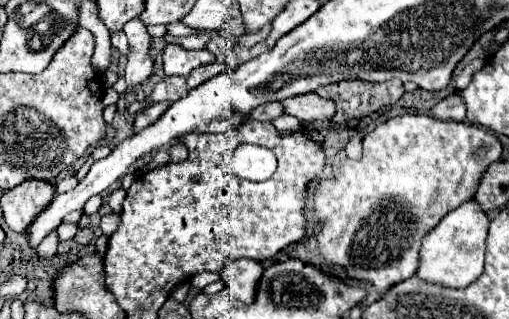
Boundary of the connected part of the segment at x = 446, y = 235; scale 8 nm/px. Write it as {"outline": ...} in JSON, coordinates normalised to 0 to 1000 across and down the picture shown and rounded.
{"outline":[[[931,630],[884,661],[849,724],[841,724],[841,737],[833,737],[817,868],[884,906],[912,906],[927,893],[951,850],[951,755],[959,730],[959,693],[959,674]]]}

